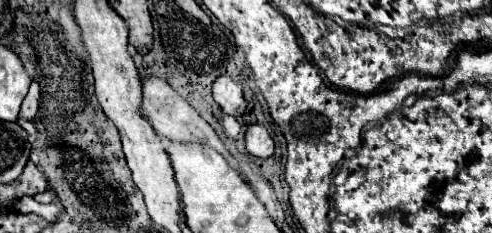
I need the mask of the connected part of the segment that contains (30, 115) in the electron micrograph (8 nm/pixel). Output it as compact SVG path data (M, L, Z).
M32 82L30 92L22 102L22 110L20 110L20 116L18 116L20 120L34 122L34 118L38 114L38 98L40 98L40 86L38 86L38 82Z

